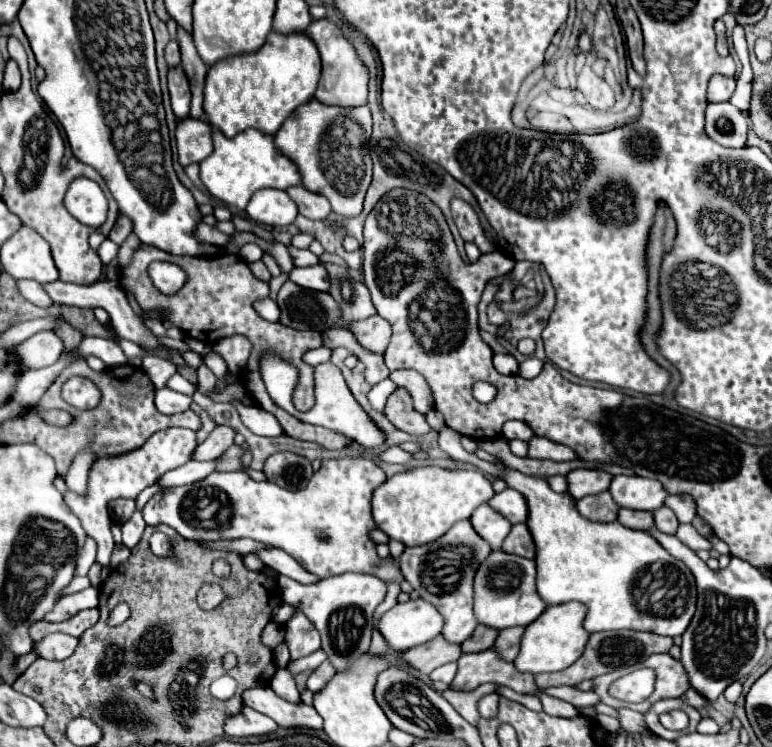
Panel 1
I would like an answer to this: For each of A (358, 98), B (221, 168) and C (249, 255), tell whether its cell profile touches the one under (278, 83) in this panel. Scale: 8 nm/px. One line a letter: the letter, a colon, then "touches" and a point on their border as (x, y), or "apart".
A: touches (320, 60)
B: touches (241, 132)
C: apart

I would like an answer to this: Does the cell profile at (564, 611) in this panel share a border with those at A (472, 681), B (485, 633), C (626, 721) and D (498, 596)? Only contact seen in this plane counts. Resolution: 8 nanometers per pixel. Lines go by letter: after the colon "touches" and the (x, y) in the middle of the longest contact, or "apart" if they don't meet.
A: touches (521, 671)
B: apart
C: apart
D: touches (536, 618)

